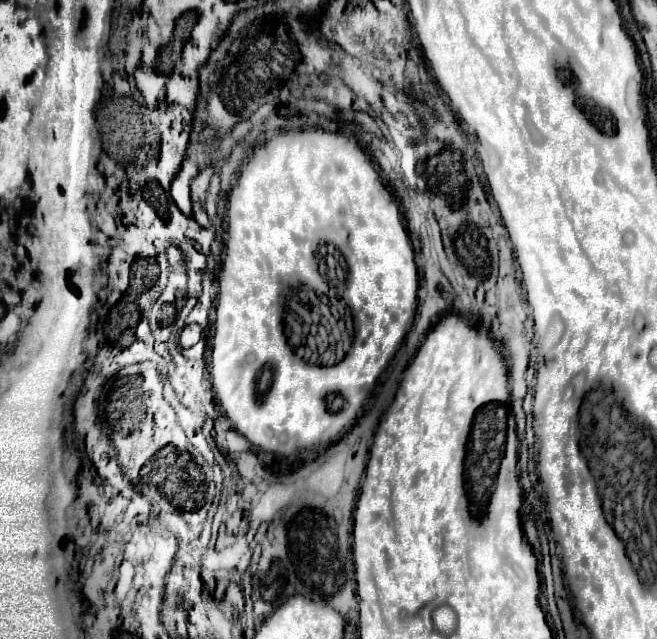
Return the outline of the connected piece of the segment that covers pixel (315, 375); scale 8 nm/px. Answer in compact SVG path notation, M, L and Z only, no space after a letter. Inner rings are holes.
M324 128L280 130L280 132L272 134L264 144L258 144L254 148L252 156L246 160L244 168L240 170L240 176L238 176L236 184L228 192L226 220L228 220L228 226L226 226L228 238L226 238L226 244L224 244L224 258L220 262L220 274L218 274L218 290L220 292L218 292L218 298L216 298L218 306L216 306L216 326L214 326L214 336L212 336L214 344L212 344L212 370L210 370L214 392L220 398L222 410L226 412L226 416L230 418L234 428L252 444L252 448L260 448L264 452L278 452L282 456L296 454L302 448L312 448L312 450L328 448L332 442L342 438L342 434L346 434L346 430L350 430L350 426L354 424L356 414L360 412L364 400L374 393L378 376L386 368L386 362L396 354L396 350L403 343L408 328L412 326L412 318L416 314L418 270L416 270L416 264L414 264L414 248L412 248L412 242L410 242L410 238L406 234L406 228L402 224L398 204L396 204L392 192L384 186L384 182L382 182L380 174L376 172L372 160L364 154L356 136L340 132L340 130L330 132L330 130L324 130ZM296 282L298 284L304 282L308 286L296 286L294 292L284 298L284 294L286 294L284 286L286 284L296 284ZM328 284L332 284L332 288L340 286L338 293L341 290L341 294L334 296L328 290ZM336 392L338 392L338 396L342 396L344 404L336 414L330 414L328 398L336 396Z

